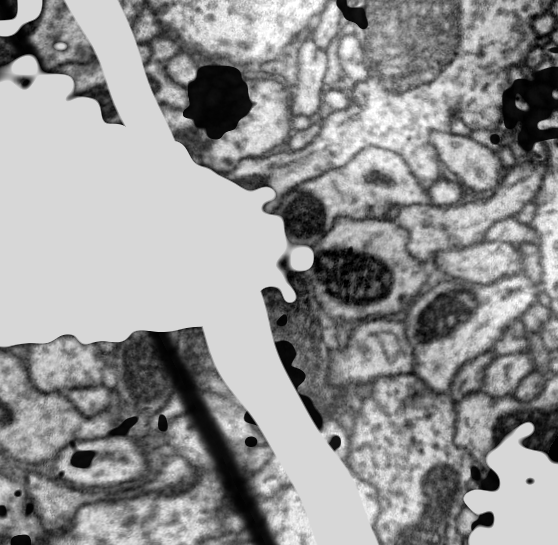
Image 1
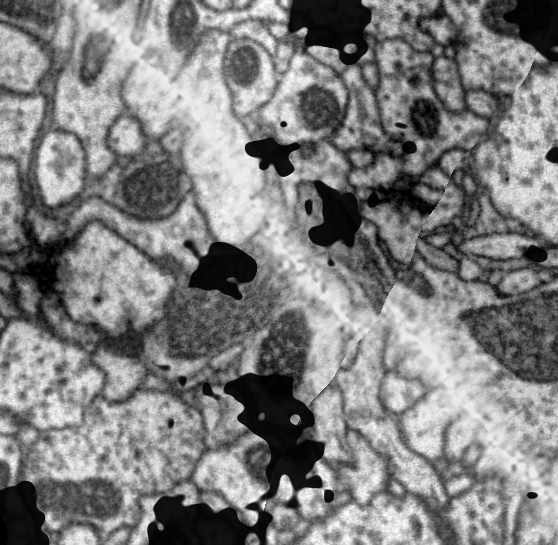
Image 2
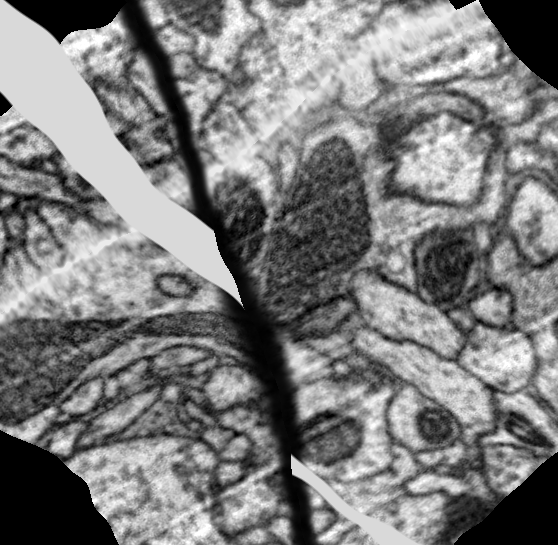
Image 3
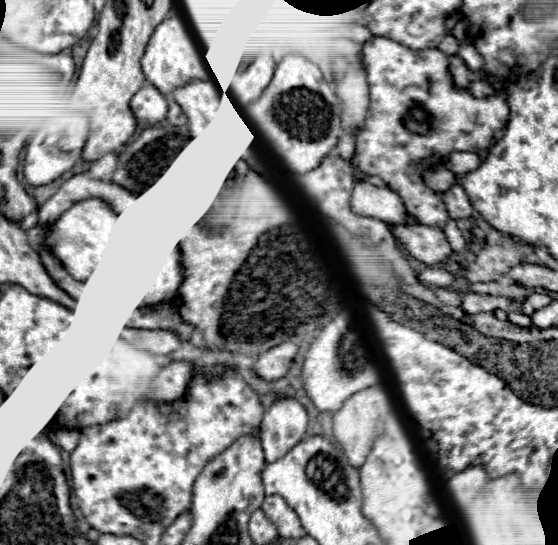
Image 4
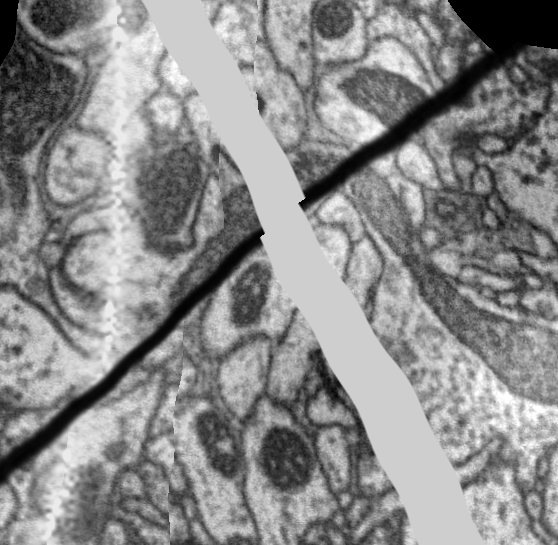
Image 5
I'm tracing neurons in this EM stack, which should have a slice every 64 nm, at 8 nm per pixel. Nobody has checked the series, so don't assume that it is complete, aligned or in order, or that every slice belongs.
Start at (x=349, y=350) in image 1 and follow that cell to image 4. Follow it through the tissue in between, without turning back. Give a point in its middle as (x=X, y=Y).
(x=285, y=426)

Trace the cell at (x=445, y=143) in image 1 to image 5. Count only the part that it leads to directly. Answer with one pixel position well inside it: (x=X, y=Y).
(x=332, y=451)

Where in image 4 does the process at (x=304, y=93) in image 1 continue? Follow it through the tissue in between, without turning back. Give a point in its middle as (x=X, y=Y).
(x=530, y=276)

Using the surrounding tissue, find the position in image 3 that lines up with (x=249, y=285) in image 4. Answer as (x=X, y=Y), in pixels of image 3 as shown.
(x=350, y=198)

